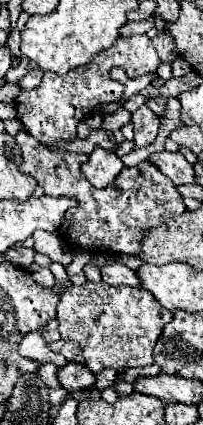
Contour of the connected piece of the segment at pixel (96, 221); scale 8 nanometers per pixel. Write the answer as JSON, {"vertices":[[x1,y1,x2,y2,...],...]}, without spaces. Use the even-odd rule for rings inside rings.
{"vertices":[[24,129,16,135,16,141,24,153,22,171,26,175,34,175,46,195,64,195,78,201,78,205,66,213,64,223,58,229,58,235,66,237,66,245,72,251,136,255,138,243,144,237,146,229,158,227,162,225,162,221,186,211,186,207,182,205,182,197,178,197,176,185,148,161,136,167,122,169,122,173,114,179,114,185,96,189,80,171,80,163,84,163,88,155,52,151,30,137]]}

